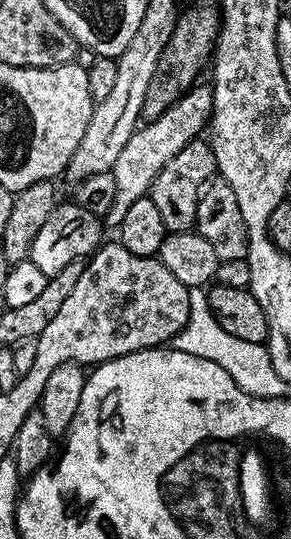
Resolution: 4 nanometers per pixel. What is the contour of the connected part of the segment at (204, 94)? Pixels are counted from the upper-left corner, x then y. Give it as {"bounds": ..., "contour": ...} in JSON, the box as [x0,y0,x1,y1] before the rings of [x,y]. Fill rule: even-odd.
{"bounds":[107,82,212,225],"contour":[[[200,82],[179,96],[158,118],[137,127],[130,142],[126,142],[126,147],[122,149],[122,154],[118,154],[118,162],[114,162],[111,170],[114,174],[114,204],[108,211],[107,223],[120,225],[122,218],[126,218],[126,210],[130,210],[138,198],[151,193],[154,178],[158,178],[158,170],[162,170],[162,166],[166,166],[166,162],[170,162],[170,158],[182,150],[182,146],[197,139],[203,133],[200,131],[209,127],[211,118],[212,89],[207,83]]]}

